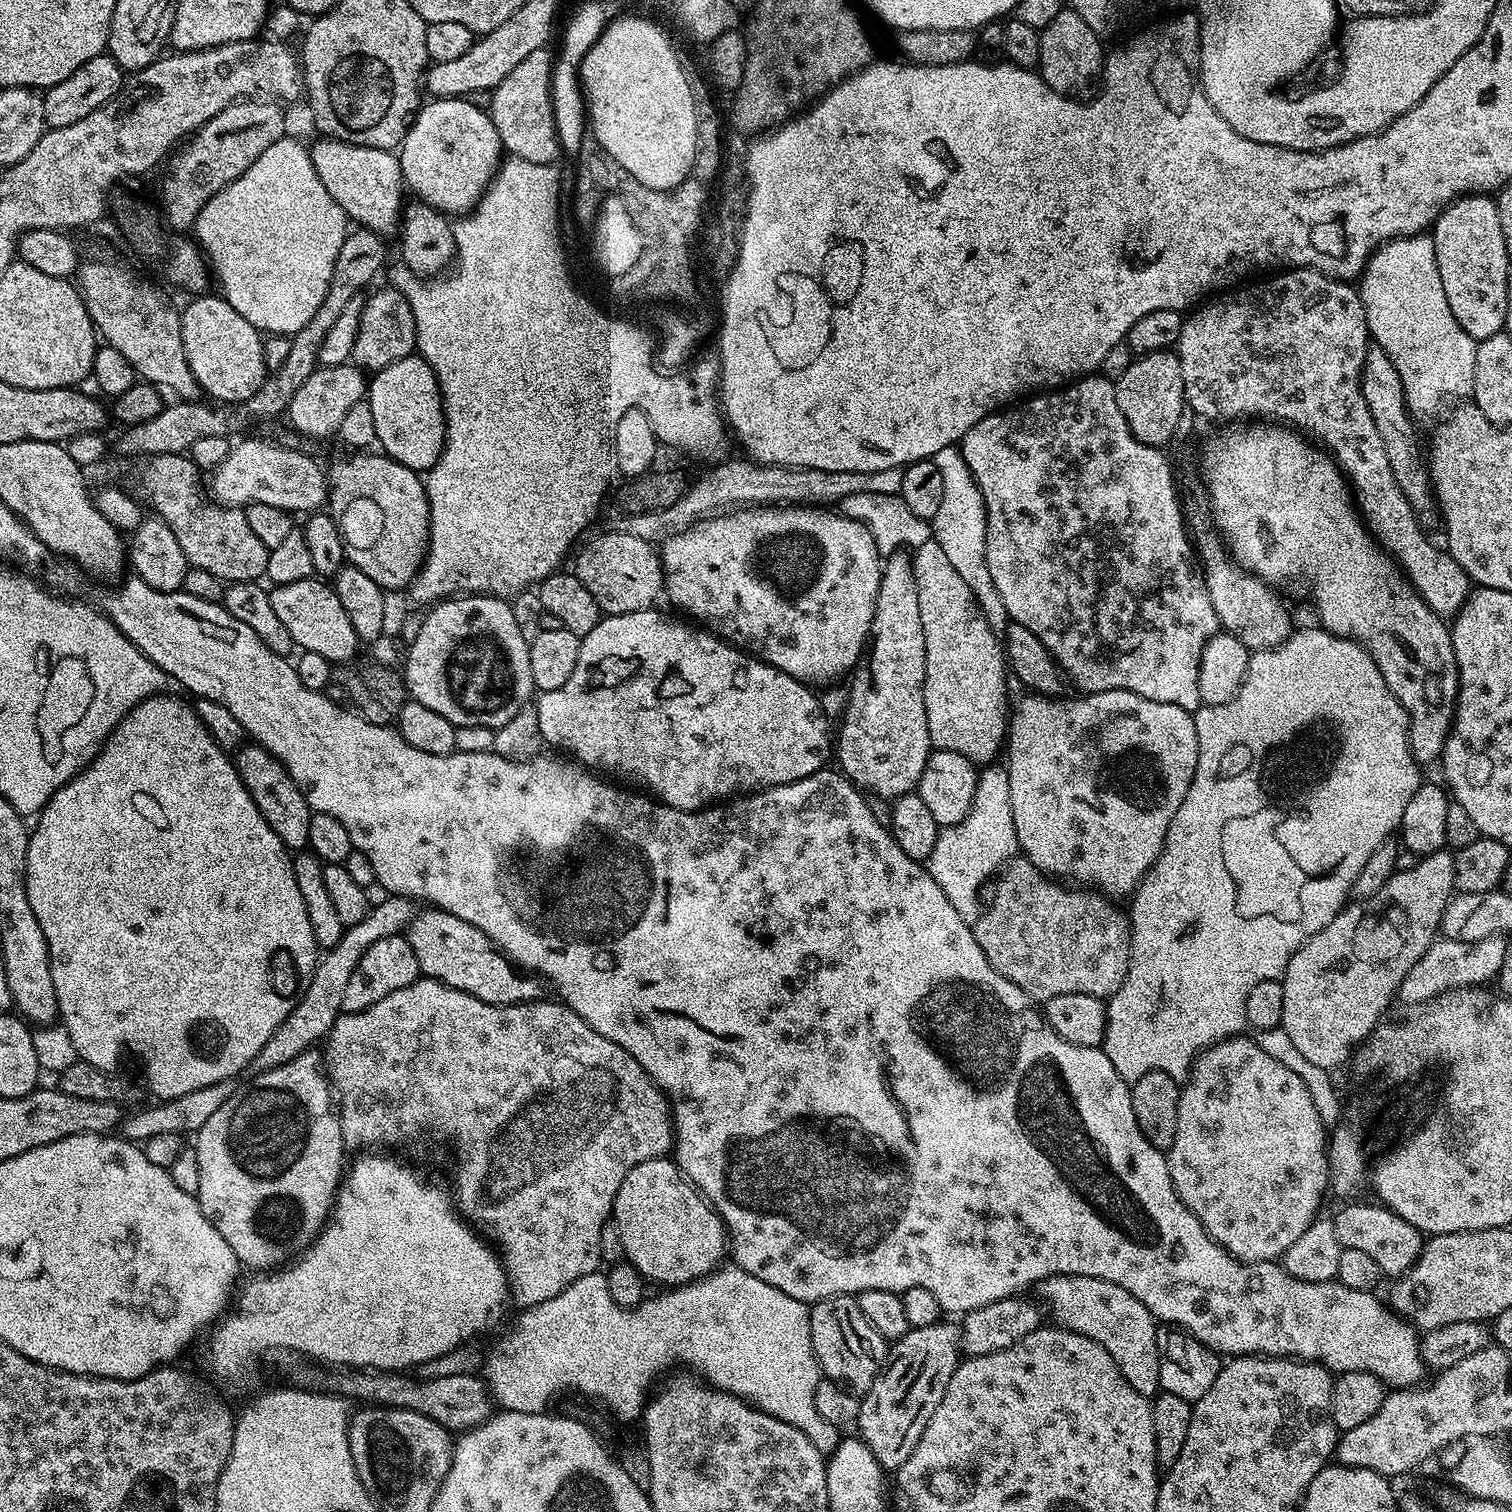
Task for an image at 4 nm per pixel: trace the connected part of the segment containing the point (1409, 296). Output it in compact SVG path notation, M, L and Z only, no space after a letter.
M1431 235L1389 240L1377 248L1359 277L1358 291L1366 310L1369 337L1394 362L1394 370L1402 378L1404 403L1417 421L1439 421L1453 405L1471 397L1478 341L1470 338L1458 326L1458 318L1450 314Z

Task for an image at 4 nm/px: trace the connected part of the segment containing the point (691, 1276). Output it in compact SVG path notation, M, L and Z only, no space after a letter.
M661 1158L642 1162L634 1166L622 1178L618 1194L612 1203L610 1219L618 1226L618 1235L622 1237L624 1260L640 1272L645 1281L653 1280L660 1286L679 1286L689 1284L691 1280L700 1280L721 1267L723 1256L730 1241L720 1215L712 1209L704 1195L680 1173L680 1167L671 1159Z

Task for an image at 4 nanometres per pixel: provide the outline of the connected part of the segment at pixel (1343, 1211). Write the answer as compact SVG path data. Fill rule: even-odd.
M1360 1202L1345 1203L1348 1205L1338 1209L1331 1217L1340 1245L1350 1250L1362 1250L1367 1256L1374 1258L1385 1277L1399 1278L1409 1272L1420 1257L1420 1251L1424 1249L1425 1237L1417 1228L1410 1226L1406 1218L1394 1214L1379 1202L1356 1203Z

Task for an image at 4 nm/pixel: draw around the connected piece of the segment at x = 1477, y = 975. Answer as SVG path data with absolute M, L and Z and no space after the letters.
M1503 935L1482 938L1481 941L1435 939L1422 958L1414 964L1413 969L1406 974L1398 993L1399 1003L1427 1006L1448 992L1484 986L1489 983L1487 980L1495 981L1500 975L1509 946L1509 941Z

